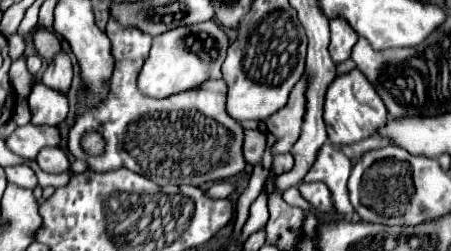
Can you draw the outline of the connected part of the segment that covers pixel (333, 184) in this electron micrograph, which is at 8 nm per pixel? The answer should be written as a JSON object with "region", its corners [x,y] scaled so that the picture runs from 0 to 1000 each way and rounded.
{"region":[[[729,562],[707,594],[694,665],[685,673],[676,721],[716,721],[738,785],[738,841],[752,857],[783,849],[769,777],[769,713],[778,689],[778,641]]]}

